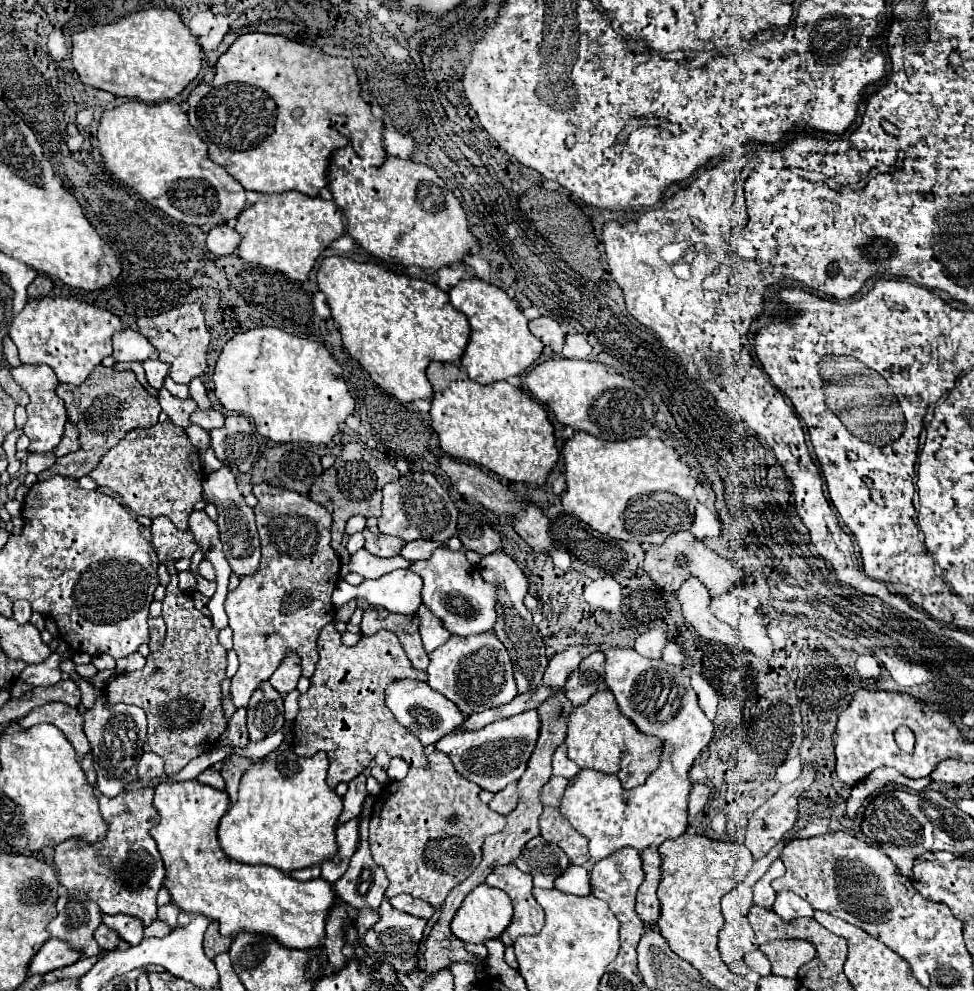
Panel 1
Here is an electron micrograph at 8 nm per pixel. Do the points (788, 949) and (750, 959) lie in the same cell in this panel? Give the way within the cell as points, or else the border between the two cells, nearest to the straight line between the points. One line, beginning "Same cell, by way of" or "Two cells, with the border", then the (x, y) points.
Two cells, with the border (758, 949), (761, 950), (761, 952), (765, 954), (765, 956), (767, 956), (767, 958), (769, 959), (770, 969), (772, 973)

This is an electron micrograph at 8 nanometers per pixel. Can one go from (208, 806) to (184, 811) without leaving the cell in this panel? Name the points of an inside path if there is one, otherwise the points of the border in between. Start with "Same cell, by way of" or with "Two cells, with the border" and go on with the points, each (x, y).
Same cell, by way of (197, 815)

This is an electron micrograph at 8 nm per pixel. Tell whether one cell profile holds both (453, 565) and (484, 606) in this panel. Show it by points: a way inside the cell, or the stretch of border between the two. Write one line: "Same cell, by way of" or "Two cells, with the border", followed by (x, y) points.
Same cell, by way of (464, 588)

